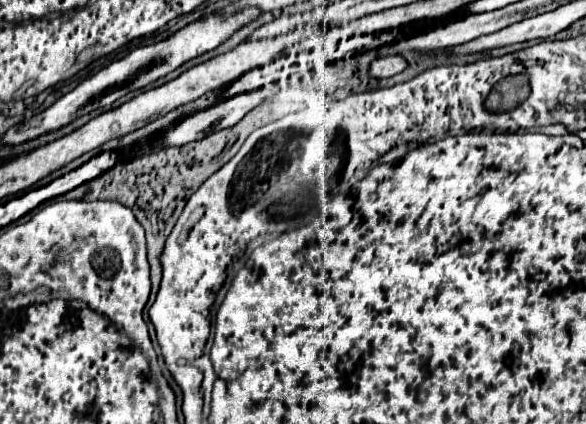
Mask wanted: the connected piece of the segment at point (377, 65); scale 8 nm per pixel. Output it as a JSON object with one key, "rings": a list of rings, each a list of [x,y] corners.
{"rings":[[[386,56],[386,58],[378,58],[370,64],[368,76],[372,78],[390,78],[394,74],[400,74],[406,68],[406,58],[404,56]]]}

